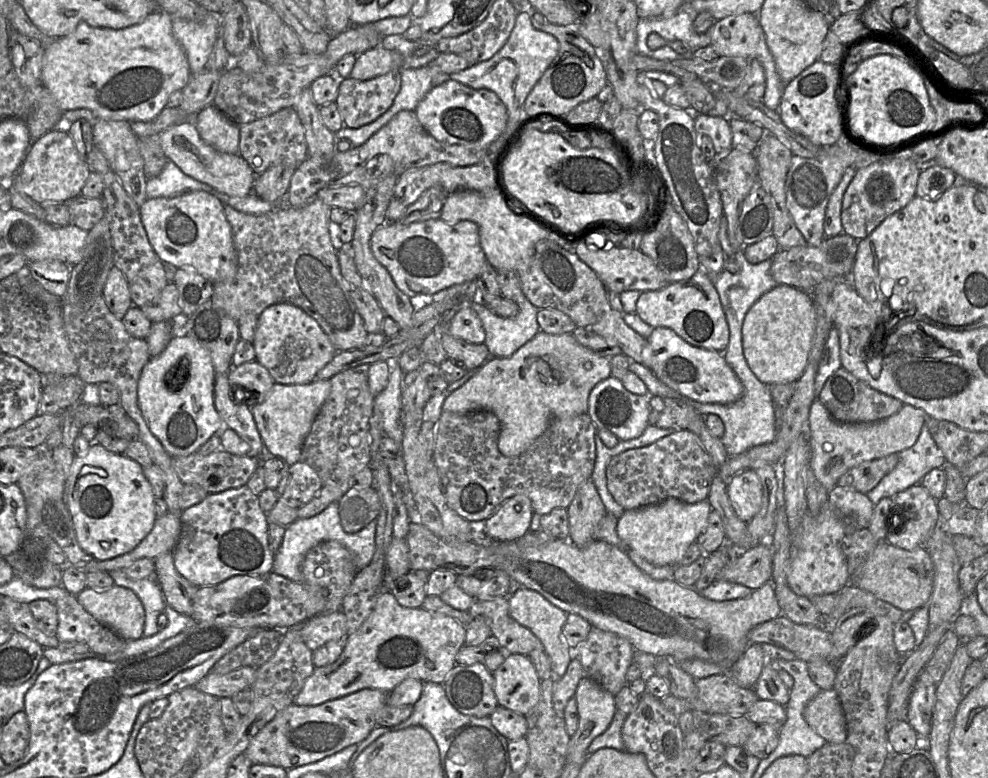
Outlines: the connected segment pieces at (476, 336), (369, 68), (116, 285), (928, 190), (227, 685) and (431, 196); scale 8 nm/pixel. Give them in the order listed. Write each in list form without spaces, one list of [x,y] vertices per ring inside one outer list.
[[[470,305],[456,308],[449,319],[447,331],[452,336],[472,344],[482,344],[486,337],[482,322]]]
[[[378,45],[357,56],[350,78],[370,80],[392,70],[401,70],[403,57],[399,52]]]
[[[113,266],[108,274],[102,295],[108,309],[118,319],[123,319],[133,304],[129,283],[116,266]]]
[[[927,164],[921,169],[916,185],[916,196],[935,199],[957,182],[957,175],[949,168]]]
[[[242,667],[227,674],[210,672],[194,687],[217,698],[231,698],[236,693],[251,688],[256,678],[257,668]]]
[[[441,186],[428,188],[406,209],[397,222],[402,225],[409,225],[414,222],[439,219],[448,195],[447,191]]]

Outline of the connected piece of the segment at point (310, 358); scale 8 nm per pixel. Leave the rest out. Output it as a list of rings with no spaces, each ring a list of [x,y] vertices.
[[[289,303],[273,304],[258,316],[252,344],[255,360],[268,370],[274,382],[284,385],[312,382],[337,352],[318,322]]]

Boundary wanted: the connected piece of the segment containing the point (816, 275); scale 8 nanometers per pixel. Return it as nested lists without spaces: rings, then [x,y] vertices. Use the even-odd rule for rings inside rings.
[[[842,232],[834,237],[825,237],[819,246],[805,245],[780,250],[772,258],[770,273],[777,285],[789,285],[812,292],[824,279],[836,276],[850,278],[857,249],[858,240]]]

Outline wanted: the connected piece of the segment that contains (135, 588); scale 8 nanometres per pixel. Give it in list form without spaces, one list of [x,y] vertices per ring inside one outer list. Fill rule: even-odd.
[[[123,570],[111,571],[109,574],[115,585],[133,591],[142,602],[145,610],[143,637],[151,637],[160,632],[158,617],[165,611],[167,602],[155,578],[132,580],[127,577]]]

